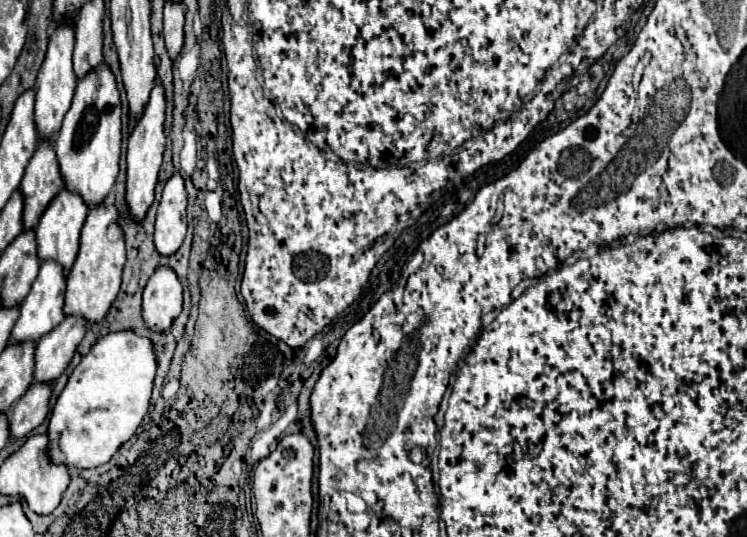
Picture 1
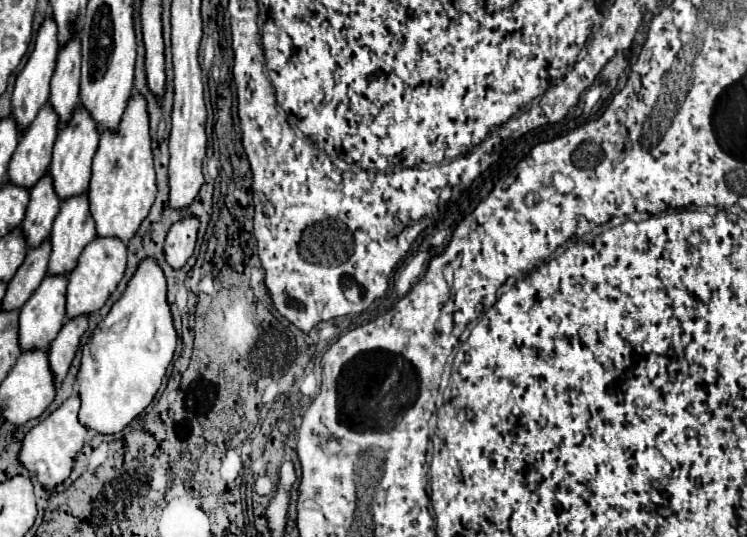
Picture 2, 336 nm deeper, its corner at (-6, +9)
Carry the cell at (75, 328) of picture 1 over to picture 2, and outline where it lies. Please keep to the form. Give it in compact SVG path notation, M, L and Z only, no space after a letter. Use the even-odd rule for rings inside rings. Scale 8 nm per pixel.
M96 237L92 239L86 247L84 253L80 255L80 261L76 269L72 269L70 283L68 283L68 301L66 301L66 317L72 319L82 313L94 313L98 311L110 293L116 289L118 281L122 279L126 269L126 243L120 241L118 237Z

